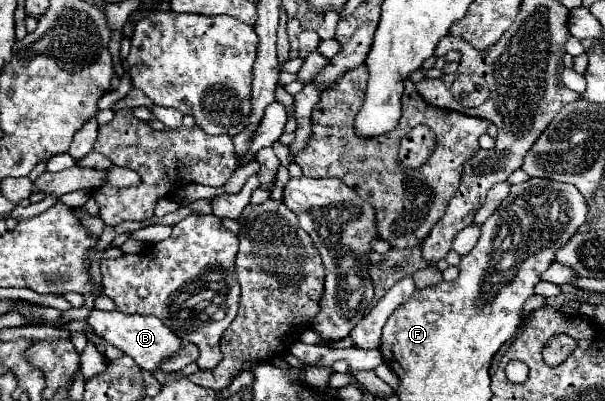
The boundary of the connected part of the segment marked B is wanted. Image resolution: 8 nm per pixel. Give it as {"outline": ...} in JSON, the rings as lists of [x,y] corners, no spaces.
{"outline":[[[92,309],[90,317],[86,321],[98,337],[102,337],[106,343],[118,347],[122,353],[130,355],[136,361],[136,365],[140,365],[142,369],[152,371],[152,373],[160,367],[160,361],[164,357],[170,357],[180,349],[180,339],[154,315]]]}

